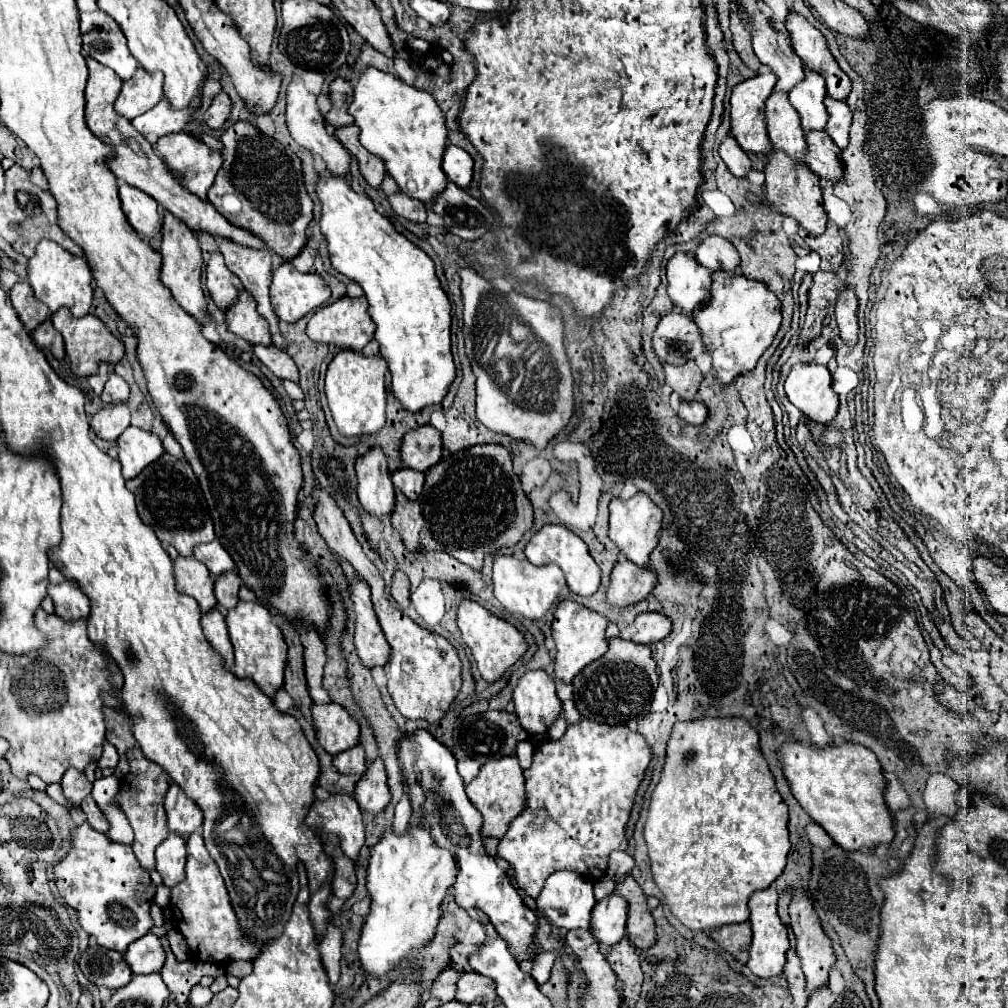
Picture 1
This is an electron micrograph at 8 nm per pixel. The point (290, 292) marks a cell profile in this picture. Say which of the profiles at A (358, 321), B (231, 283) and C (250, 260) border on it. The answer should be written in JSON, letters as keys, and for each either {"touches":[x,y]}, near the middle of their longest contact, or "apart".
{"A":{"touches":[320,307]},"B":"apart","C":{"touches":[270,297]}}

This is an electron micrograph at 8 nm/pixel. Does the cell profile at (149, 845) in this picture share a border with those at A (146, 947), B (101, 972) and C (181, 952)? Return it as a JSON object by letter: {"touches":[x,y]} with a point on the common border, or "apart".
{"A":"apart","B":"apart","C":"apart"}

